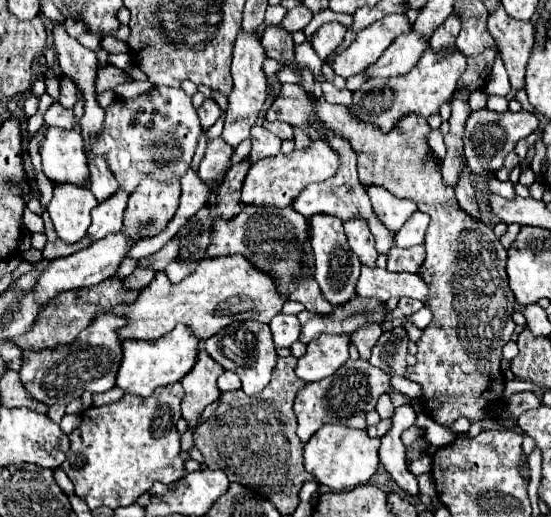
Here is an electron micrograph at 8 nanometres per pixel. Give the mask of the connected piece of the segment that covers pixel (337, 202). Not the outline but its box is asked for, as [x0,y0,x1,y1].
[293,124,395,254]

